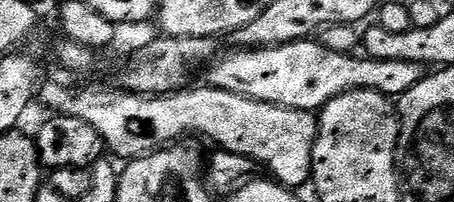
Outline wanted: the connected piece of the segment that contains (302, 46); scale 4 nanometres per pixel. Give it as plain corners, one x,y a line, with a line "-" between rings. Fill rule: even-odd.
316,38
295,40
289,44
279,44
276,48
241,48
231,51
224,57
221,55
211,65
213,68
209,70
207,80
211,87
258,102
311,113
323,108
334,98
354,90
374,90
389,98
399,98
406,94
406,90
414,90
414,86
418,86
418,82
422,82
426,75
425,65
382,62
369,60
360,54
326,50
326,46
322,46

